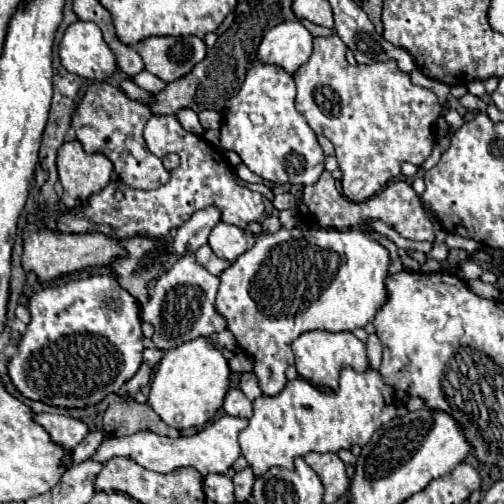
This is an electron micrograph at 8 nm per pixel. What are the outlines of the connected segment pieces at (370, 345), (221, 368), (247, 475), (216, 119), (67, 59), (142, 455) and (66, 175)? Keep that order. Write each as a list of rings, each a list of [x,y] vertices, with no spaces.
[[[370,334],[368,342],[366,342],[366,352],[368,352],[370,368],[376,370],[380,366],[380,360],[382,360],[382,344],[380,344],[380,340],[378,340],[376,334]]]
[[[196,338],[164,354],[150,382],[148,404],[168,426],[176,430],[202,426],[222,406],[222,400],[228,390],[228,378],[228,360],[218,350],[210,348],[208,338]]]
[[[244,468],[244,470],[240,470],[240,472],[236,472],[236,476],[232,478],[234,480],[234,494],[236,494],[236,502],[242,502],[242,500],[246,500],[246,498],[250,498],[250,494],[252,494],[252,486],[254,486],[254,480],[256,480],[256,476],[254,476],[254,472],[252,472],[252,468]]]
[[[204,110],[204,112],[198,114],[198,118],[200,118],[200,124],[202,124],[204,128],[220,128],[220,126],[222,126],[222,116],[216,114],[216,112]]]
[[[76,20],[60,40],[60,60],[68,72],[88,80],[106,80],[116,72],[116,58],[94,22]]]
[[[226,414],[226,416],[218,418],[216,422],[212,422],[206,430],[196,432],[194,436],[180,436],[176,440],[158,436],[154,432],[136,432],[132,436],[122,436],[122,438],[106,436],[102,440],[100,448],[90,456],[90,460],[100,460],[104,464],[114,456],[124,456],[124,458],[130,458],[136,464],[140,464],[152,472],[160,472],[160,474],[176,472],[180,468],[196,468],[202,476],[226,474],[232,468],[232,464],[236,462],[236,458],[240,456],[238,434],[246,426],[248,426],[248,420]]]
[[[66,142],[58,148],[58,176],[64,188],[62,204],[68,210],[88,202],[112,178],[112,162],[102,154],[86,154],[80,142]]]

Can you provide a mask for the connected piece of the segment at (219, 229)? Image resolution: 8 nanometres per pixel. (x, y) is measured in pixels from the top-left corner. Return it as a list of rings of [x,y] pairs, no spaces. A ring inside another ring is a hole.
[[[218,222],[208,238],[208,244],[218,258],[234,262],[238,256],[248,252],[256,244],[256,240],[258,240],[256,234],[250,234],[226,222]]]

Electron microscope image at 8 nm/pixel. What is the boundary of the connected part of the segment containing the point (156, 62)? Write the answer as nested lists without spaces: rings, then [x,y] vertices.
[[[152,36],[134,48],[142,56],[146,70],[166,84],[184,78],[206,56],[206,44],[198,36]]]

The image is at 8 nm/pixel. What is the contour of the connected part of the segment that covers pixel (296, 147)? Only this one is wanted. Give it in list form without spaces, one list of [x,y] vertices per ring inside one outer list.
[[[256,62],[236,96],[228,100],[224,110],[224,126],[220,142],[226,150],[236,152],[242,162],[258,176],[274,184],[314,184],[324,172],[324,152],[314,130],[294,106],[296,88],[290,74],[278,66]]]

